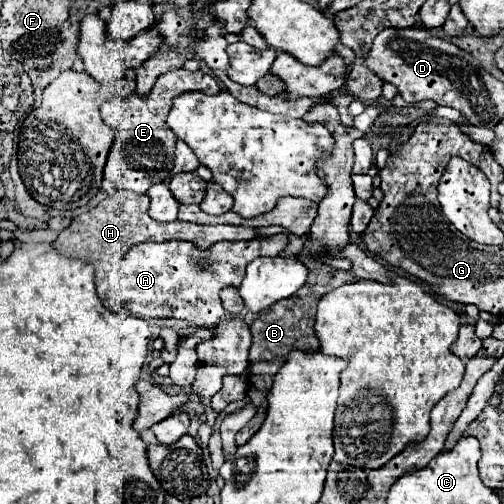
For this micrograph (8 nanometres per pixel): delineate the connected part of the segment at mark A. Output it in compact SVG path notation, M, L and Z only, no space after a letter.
M286 234L248 242L216 242L204 250L198 250L192 242L180 240L160 244L142 242L130 248L130 252L122 258L116 278L110 282L112 288L108 296L128 314L142 318L180 318L208 328L226 314L220 302L220 290L228 286L240 288L248 262L258 256L280 254L286 242Z

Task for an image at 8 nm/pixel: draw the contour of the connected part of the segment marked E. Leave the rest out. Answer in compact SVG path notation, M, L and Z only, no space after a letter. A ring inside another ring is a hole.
M186 68L172 70L168 74L162 74L152 90L144 96L130 94L128 98L112 98L106 100L100 106L102 120L116 130L116 142L108 154L106 166L104 166L104 178L110 180L116 188L126 188L134 192L148 192L148 188L156 182L164 182L174 164L174 144L176 134L166 126L166 114L172 106L172 98L186 92L186 90L200 90L204 94L218 94L220 86L218 82L204 74L202 70L190 72Z

